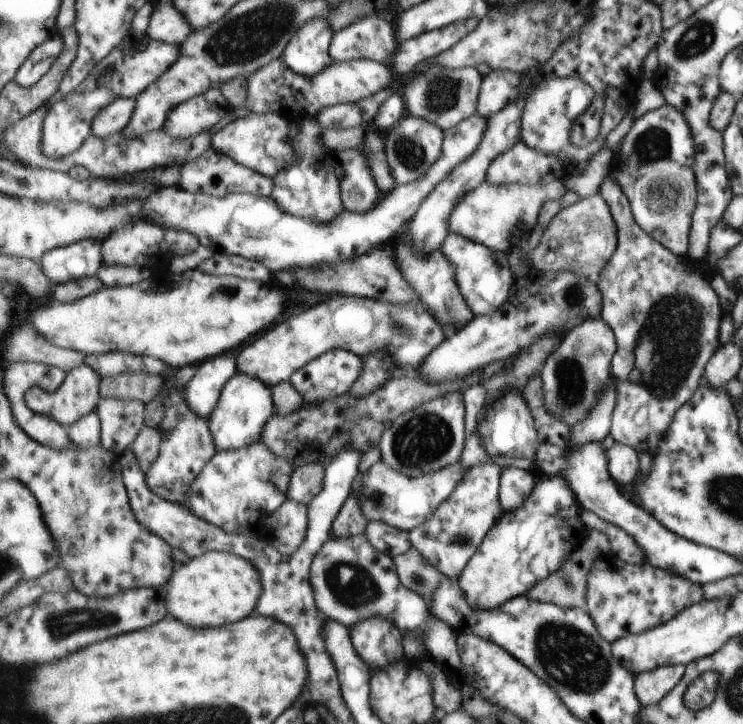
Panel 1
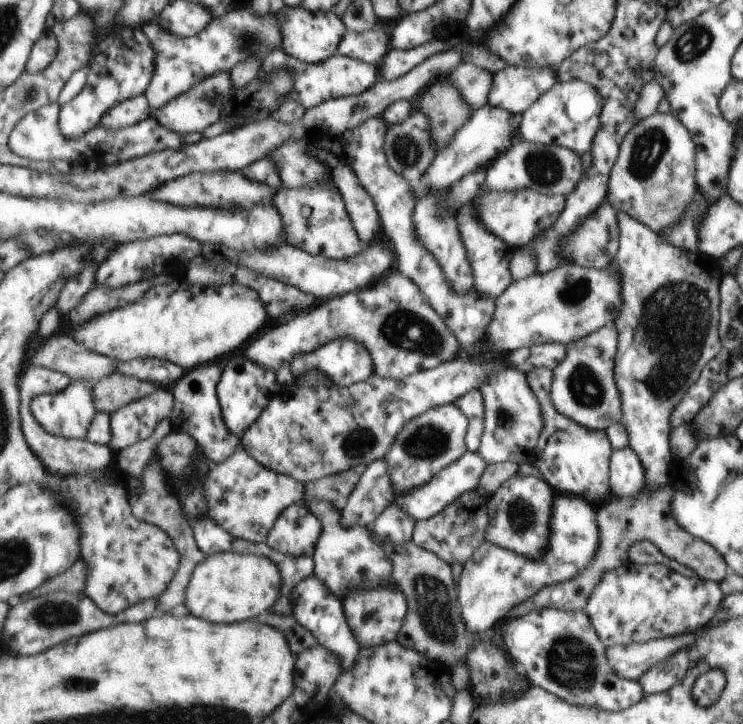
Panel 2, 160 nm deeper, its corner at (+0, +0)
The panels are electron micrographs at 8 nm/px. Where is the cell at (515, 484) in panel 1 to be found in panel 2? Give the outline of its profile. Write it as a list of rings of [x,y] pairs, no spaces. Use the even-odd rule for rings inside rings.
[[[515,474],[490,498],[490,523],[486,540],[527,559],[539,559],[548,546],[548,520],[554,499],[553,489],[535,476]]]

